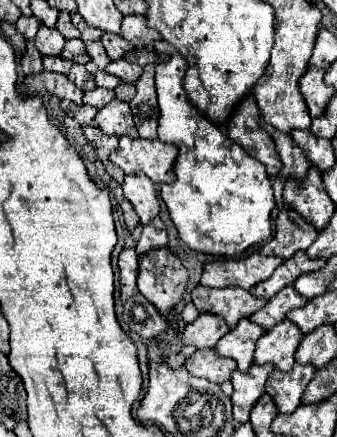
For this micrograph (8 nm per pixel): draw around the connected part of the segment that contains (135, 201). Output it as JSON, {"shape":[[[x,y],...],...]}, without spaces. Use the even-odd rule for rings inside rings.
{"shape":[[[142,172],[126,176],[122,182],[122,192],[140,216],[140,224],[148,224],[154,216],[158,216],[160,204],[156,198],[154,184],[152,180],[148,180],[148,176],[144,176]]]}

